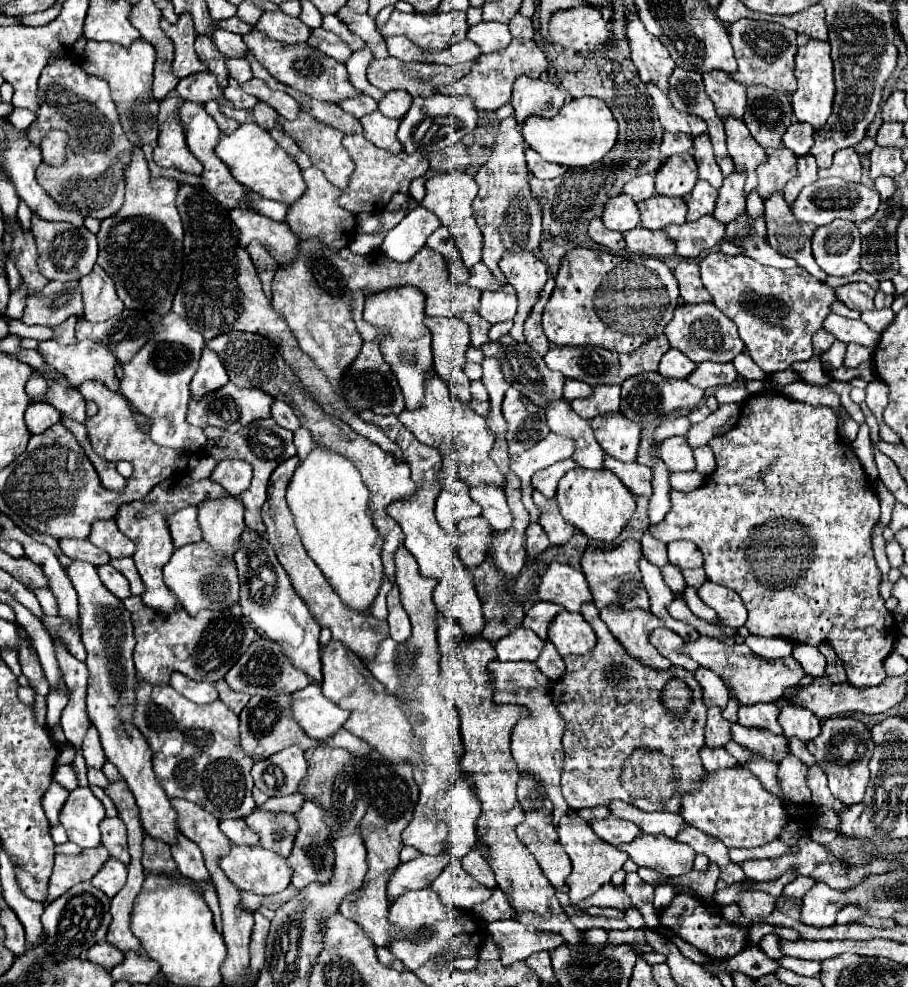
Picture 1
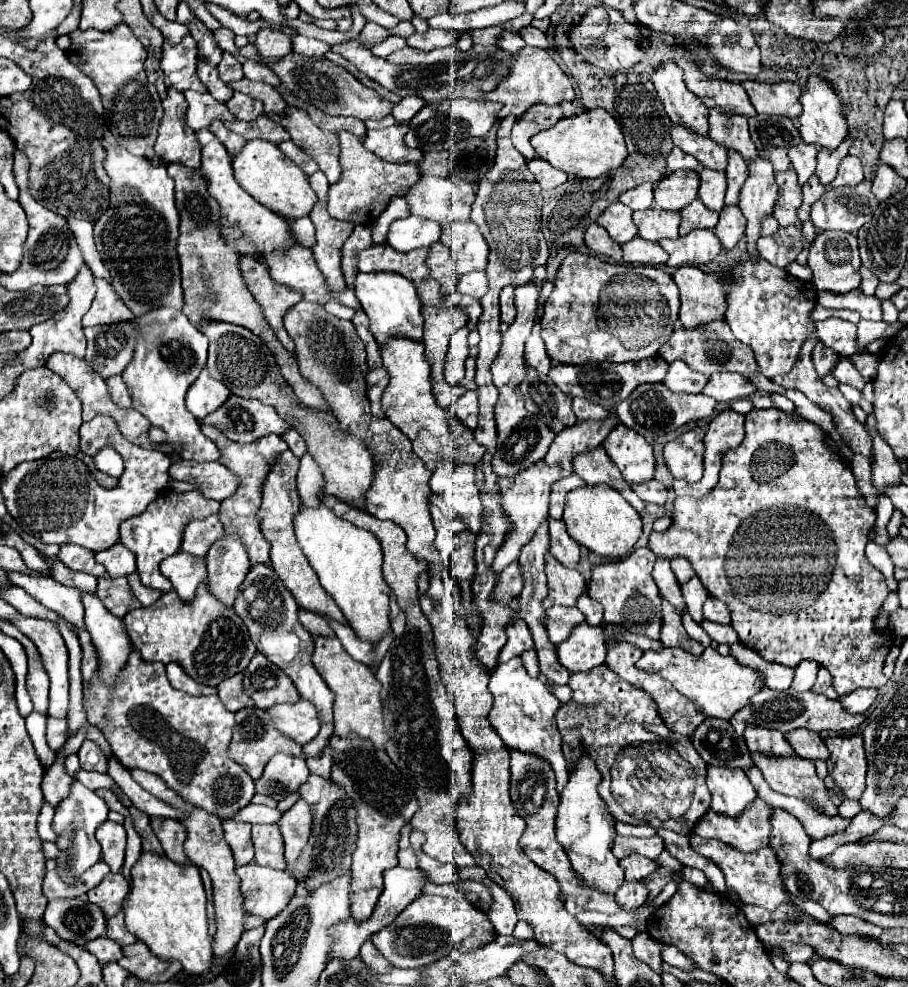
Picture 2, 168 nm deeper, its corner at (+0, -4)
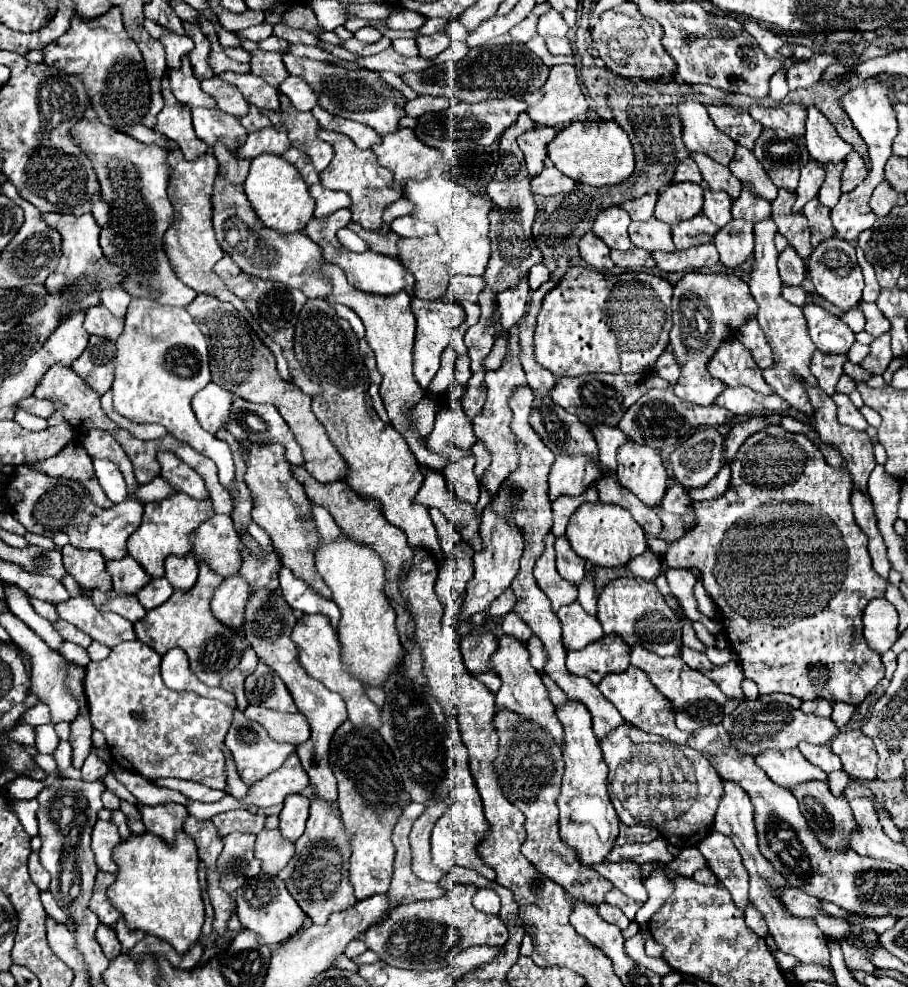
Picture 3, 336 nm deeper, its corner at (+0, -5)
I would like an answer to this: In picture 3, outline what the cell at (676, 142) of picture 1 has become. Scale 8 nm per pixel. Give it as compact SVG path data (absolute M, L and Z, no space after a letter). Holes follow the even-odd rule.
M691 157L683 159L675 171L675 181L693 181L693 183L701 183L703 175L697 167L697 163L693 163Z

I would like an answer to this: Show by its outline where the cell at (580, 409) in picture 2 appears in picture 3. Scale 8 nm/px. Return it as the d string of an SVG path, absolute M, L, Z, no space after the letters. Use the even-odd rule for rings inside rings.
M595 423L591 433L595 435L595 441L599 445L599 461L603 463L605 469L617 469L617 447L625 443L627 435L617 427L617 425L605 425L605 423Z

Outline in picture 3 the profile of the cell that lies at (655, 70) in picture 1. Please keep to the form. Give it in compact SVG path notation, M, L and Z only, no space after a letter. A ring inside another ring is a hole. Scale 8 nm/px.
M695 95L681 97L677 113L683 127L683 143L689 151L705 153L721 165L727 165L731 161L735 151L733 139L729 139L715 127L715 123L707 115L705 105L699 103Z

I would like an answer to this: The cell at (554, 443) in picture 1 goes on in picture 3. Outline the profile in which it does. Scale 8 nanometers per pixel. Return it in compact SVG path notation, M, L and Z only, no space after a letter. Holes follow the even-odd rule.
M489 505L485 509L479 533L481 533L481 539L483 539L483 549L473 555L475 575L469 581L467 595L465 595L465 601L463 601L463 609L459 613L463 621L469 619L471 615L479 613L479 611L485 611L489 607L489 603L495 597L499 597L505 587L511 585L513 577L519 571L519 559L521 559L523 547L525 547L525 539L521 535L521 529L517 525L509 523L503 515L497 515L493 509L489 509Z

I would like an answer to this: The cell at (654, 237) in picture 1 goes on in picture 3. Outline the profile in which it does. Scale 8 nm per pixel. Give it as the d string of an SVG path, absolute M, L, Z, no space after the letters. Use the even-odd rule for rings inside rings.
M631 247L629 251L613 249L611 259L617 267L627 269L627 271L641 271L641 269L653 269L655 267L653 255L645 249L639 249L639 247Z

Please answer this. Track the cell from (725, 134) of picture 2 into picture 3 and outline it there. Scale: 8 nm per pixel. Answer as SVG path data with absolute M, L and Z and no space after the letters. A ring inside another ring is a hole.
M737 145L735 155L729 163L729 169L733 171L733 175L737 175L741 181L747 181L753 185L753 191L757 191L757 195L765 197L767 201L773 201L777 197L777 187L771 183L771 179L765 175L765 169L761 167L761 163L757 161L757 157L753 155L751 149Z

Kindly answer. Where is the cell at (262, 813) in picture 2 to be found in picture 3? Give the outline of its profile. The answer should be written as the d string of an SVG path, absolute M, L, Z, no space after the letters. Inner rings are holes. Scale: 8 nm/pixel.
M235 809L235 811L225 811L213 817L215 827L219 829L221 837L239 831L239 833L259 833L265 825L265 815L253 815L247 809Z

